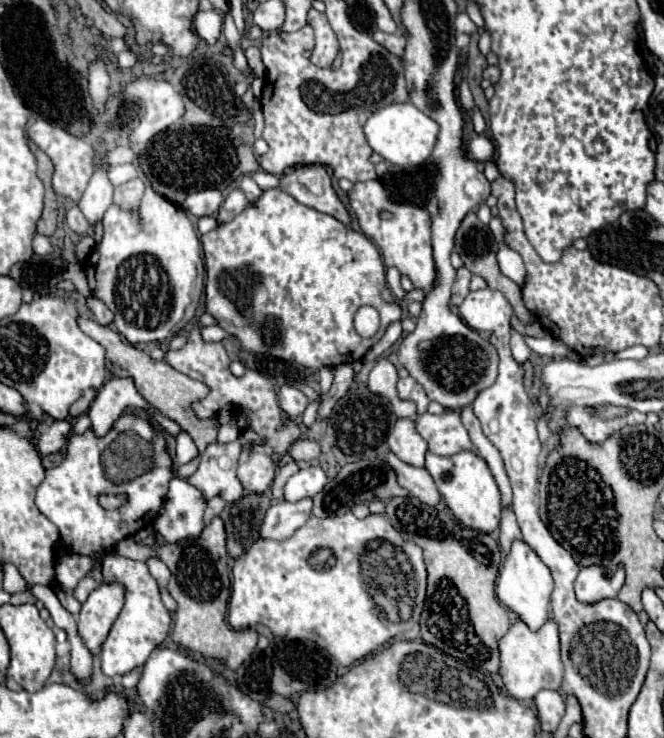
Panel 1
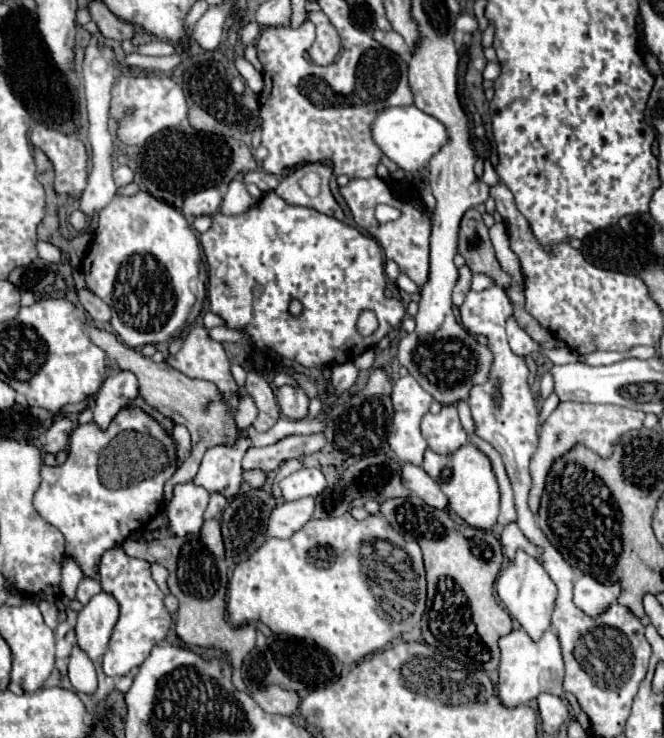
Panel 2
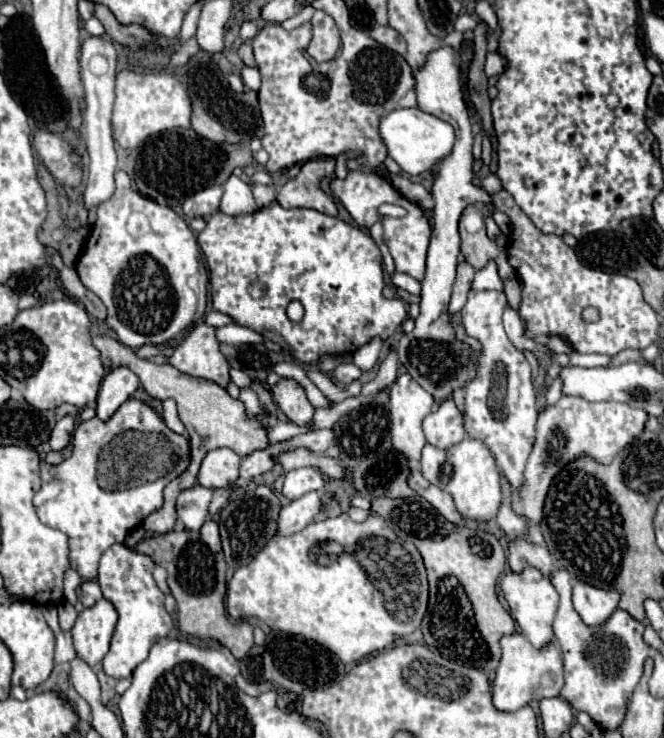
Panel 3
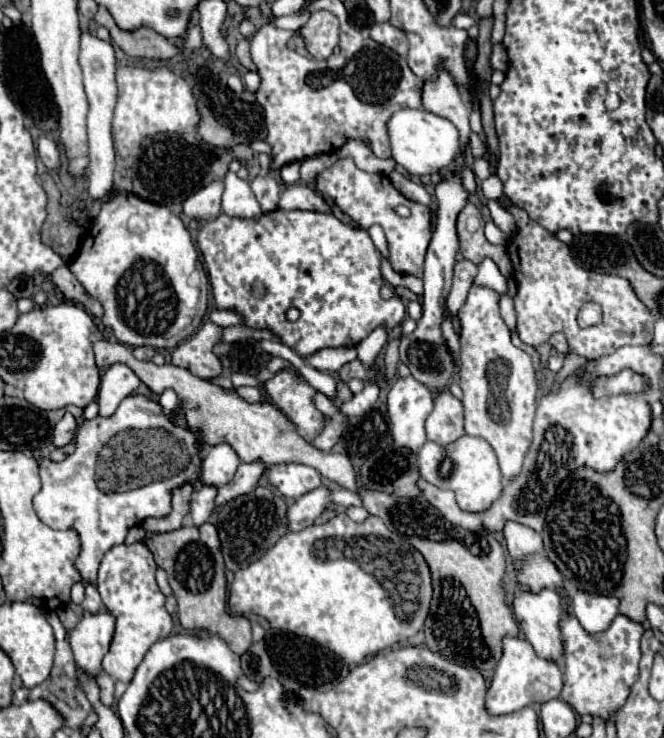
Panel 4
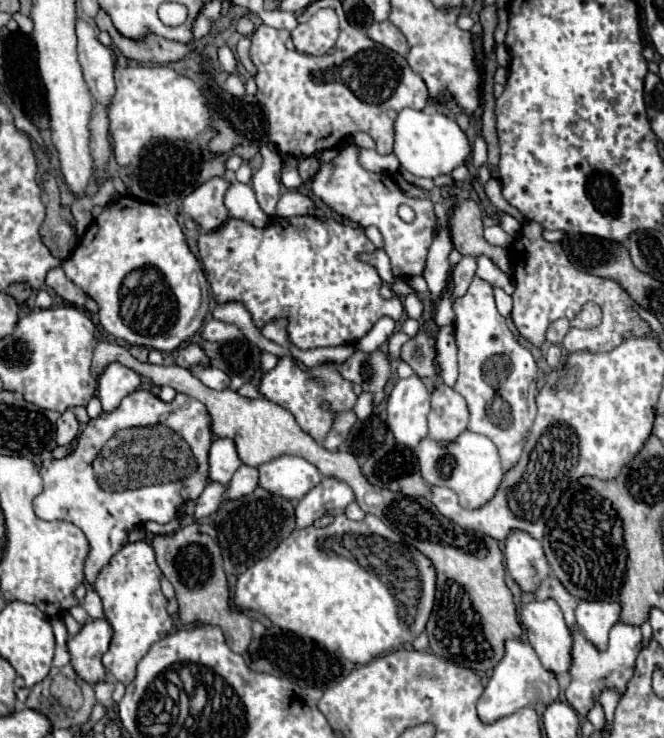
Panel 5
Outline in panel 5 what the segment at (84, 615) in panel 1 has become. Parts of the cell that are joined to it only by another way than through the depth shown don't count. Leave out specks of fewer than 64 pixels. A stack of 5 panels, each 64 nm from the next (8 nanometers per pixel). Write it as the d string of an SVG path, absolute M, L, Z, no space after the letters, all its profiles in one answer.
M102 618L102 620L88 620L82 626L82 630L68 640L72 668L84 682L98 684L106 680L102 654L108 650L110 638L112 638L112 628Z

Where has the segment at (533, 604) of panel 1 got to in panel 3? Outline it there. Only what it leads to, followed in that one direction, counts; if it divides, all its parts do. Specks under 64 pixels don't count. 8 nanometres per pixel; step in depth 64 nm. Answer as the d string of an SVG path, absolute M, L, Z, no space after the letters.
M526 568L522 574L506 574L502 578L502 592L510 606L512 618L518 622L522 634L532 642L532 646L544 648L556 642L552 622L558 610L558 592L550 580L546 580L536 568Z

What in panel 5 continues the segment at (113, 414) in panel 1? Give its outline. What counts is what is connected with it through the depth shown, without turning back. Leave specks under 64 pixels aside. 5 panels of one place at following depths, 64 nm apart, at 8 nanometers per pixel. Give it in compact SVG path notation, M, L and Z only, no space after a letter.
M108 364L98 378L98 398L102 400L104 412L112 412L120 400L132 394L140 386L140 376L122 364Z

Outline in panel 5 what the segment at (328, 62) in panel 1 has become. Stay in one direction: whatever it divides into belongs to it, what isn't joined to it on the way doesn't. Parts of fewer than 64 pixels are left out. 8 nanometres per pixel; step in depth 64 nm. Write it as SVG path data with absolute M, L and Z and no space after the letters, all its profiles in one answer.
M332 8L318 10L308 22L298 24L292 30L292 42L296 50L322 56L332 50L338 38L338 16Z

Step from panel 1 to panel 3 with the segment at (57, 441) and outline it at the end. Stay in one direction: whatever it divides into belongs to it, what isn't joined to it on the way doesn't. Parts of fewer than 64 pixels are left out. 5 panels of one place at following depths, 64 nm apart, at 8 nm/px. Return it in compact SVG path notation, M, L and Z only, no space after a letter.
M64 416L52 430L52 436L50 436L50 446L52 450L62 450L68 446L70 442L70 436L74 432L74 424L76 420L72 416Z

